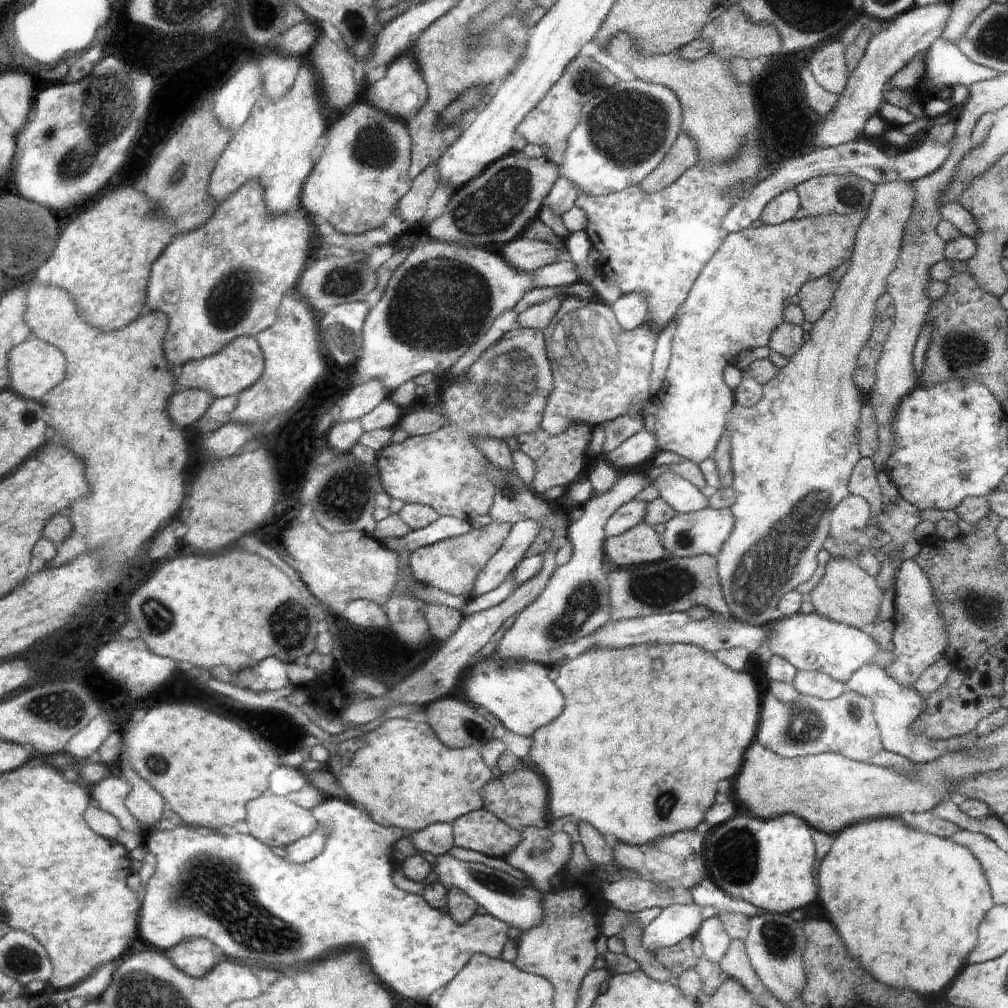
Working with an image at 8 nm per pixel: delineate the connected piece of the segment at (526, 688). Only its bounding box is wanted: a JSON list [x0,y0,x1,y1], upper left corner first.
[462,656,564,737]

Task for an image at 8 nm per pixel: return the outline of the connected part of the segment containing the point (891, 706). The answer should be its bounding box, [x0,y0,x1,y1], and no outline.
[845,663,991,765]

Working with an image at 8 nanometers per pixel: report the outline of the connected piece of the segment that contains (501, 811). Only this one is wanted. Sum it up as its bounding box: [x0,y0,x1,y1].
[483,762,550,831]

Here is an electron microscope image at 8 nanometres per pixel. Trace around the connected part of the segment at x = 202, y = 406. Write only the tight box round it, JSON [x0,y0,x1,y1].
[169,388,217,428]

